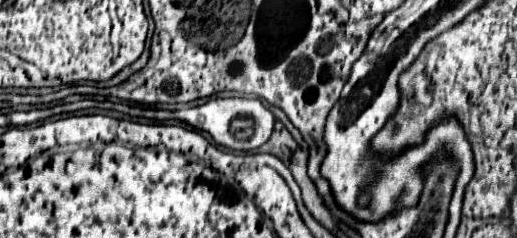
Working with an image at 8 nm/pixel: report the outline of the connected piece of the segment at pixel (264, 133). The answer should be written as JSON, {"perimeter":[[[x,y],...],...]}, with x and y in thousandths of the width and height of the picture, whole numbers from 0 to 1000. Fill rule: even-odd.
{"perimeter":[[[451,408],[451,416],[408,416],[397,441],[362,458],[362,517],[389,550],[400,550],[420,609],[431,609],[451,634],[485,634],[520,592],[532,492],[501,416]]]}

